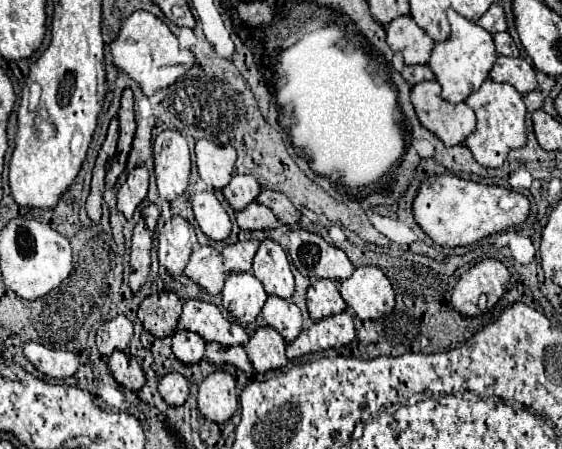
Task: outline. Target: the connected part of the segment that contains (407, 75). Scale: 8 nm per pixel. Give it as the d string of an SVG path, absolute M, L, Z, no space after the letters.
M405 65L401 69L401 75L409 85L415 85L421 81L431 81L435 77L427 65Z

